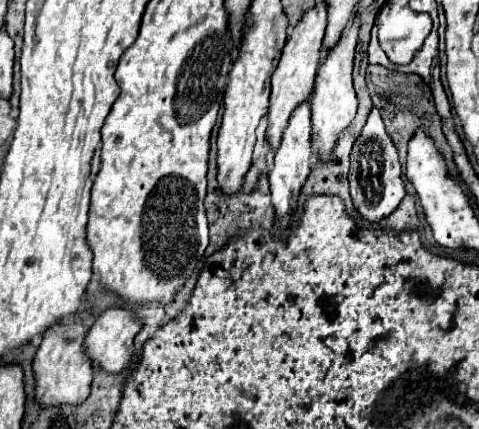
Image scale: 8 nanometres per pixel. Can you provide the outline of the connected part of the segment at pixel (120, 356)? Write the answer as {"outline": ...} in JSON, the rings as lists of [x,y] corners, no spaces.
{"outline":[[[107,308],[91,326],[85,338],[85,352],[111,374],[123,372],[131,364],[133,336],[141,332],[141,320],[125,308]]]}

